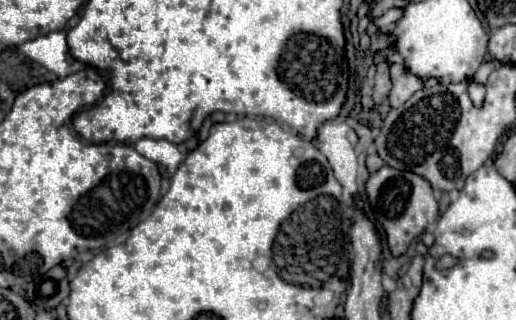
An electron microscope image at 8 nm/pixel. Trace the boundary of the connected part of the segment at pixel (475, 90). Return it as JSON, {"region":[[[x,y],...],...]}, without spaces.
{"region":[[[471,81],[471,85],[469,85],[469,97],[471,97],[471,101],[473,101],[475,107],[481,107],[483,99],[485,99],[485,87]]]}

